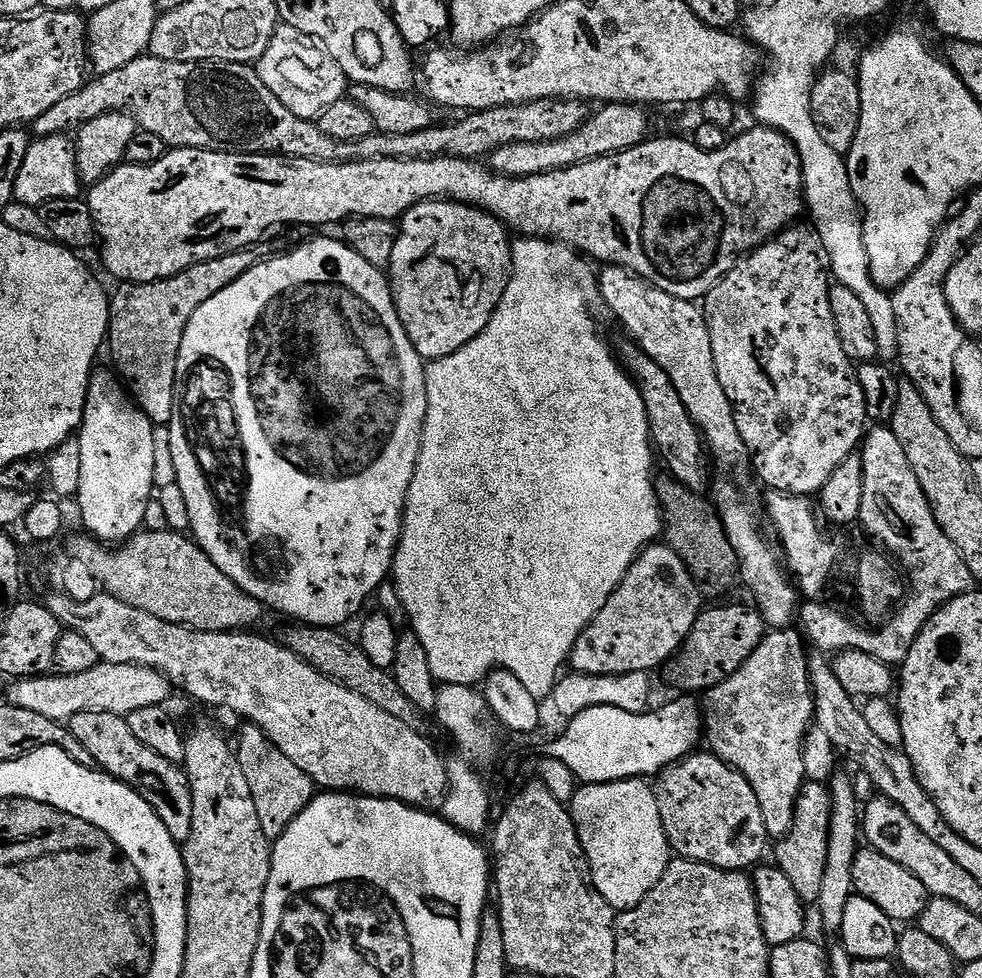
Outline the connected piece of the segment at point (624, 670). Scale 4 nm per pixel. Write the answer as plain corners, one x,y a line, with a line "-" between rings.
653,542
636,557
636,561
626,570
622,582
610,594
606,606
586,626
586,630
574,642
570,657
570,668
581,676
621,676
631,672
651,673
652,668
667,665
684,646
684,639
690,634
694,622
700,616
701,589
693,579
691,570
664,542

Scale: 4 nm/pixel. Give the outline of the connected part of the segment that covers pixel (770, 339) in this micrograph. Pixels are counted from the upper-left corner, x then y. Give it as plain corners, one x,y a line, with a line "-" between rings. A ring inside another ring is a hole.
793,226
779,232
775,238
768,240
746,256
741,256
724,277
708,292
702,301
702,311
710,330
710,346
714,346
714,366
718,370
718,382
722,382
722,390
726,390
726,398
730,398
730,406
734,410
734,422
738,422
738,434
742,434
742,442
746,442
751,467
756,467
756,476
772,492
782,492
785,496
815,497
826,486
830,474
846,462
861,447
870,421
866,414
866,394
862,394
862,386
858,382
857,365
842,350
842,342
838,342
838,326
834,326
834,314
830,314
830,269
826,246
822,246
822,238
811,226

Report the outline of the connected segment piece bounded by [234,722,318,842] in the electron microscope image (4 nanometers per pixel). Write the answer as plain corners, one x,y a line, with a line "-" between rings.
244,722
239,726
240,733
237,734
236,740
234,738
234,751
242,766
242,774
246,774
250,794
254,794
254,807
258,810
258,823
262,826
262,834
266,834
270,842
275,842
282,834
286,834
290,822
294,822
294,818
298,818
298,814
306,810
308,803
317,795
318,789
305,772
298,770
298,766
294,766
294,762
290,762
290,758
286,758
286,754
282,754
282,750
278,750
274,742
270,742
268,735
257,724

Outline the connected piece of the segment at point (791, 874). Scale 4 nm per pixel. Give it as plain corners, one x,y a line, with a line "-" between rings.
807,781
798,790
798,798
794,802
794,822
792,829
779,837
776,848
775,867
790,878
794,890
800,895
805,905
815,905
822,890
822,873
826,871
826,850
828,849
828,831
830,830
830,814
832,813
832,793
828,784

